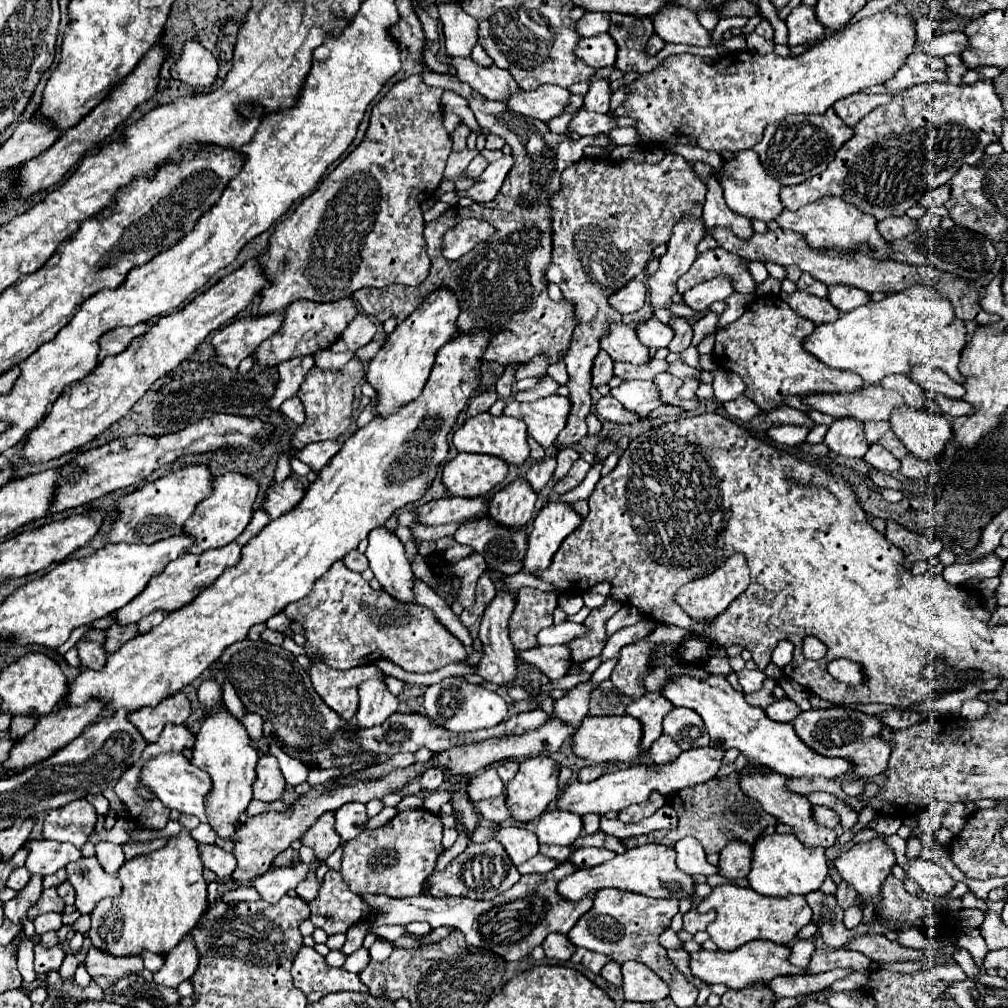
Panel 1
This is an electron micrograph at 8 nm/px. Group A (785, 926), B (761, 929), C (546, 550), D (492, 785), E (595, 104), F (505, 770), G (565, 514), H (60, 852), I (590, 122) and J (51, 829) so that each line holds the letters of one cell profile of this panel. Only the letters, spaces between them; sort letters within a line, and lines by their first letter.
A B
C G
D
E
F
H
I
J

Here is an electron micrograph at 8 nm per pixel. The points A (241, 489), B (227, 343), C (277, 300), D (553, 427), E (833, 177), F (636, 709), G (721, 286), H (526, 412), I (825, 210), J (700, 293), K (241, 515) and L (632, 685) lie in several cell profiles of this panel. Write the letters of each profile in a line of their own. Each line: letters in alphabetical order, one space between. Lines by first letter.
A K
B
C
D H
E
F
G J
I
L

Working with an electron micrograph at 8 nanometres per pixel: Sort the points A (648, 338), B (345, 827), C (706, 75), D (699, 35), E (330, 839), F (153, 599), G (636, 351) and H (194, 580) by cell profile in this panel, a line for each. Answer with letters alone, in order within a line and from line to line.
A
B
C
D
E
F H
G

